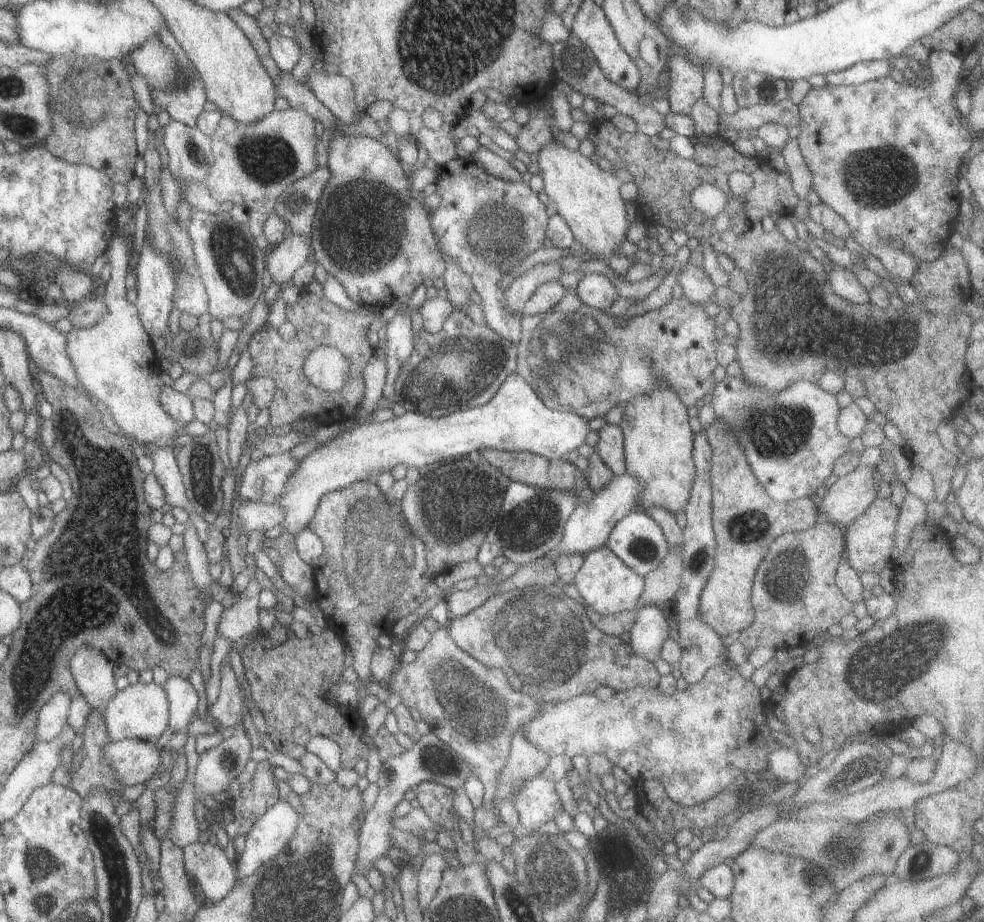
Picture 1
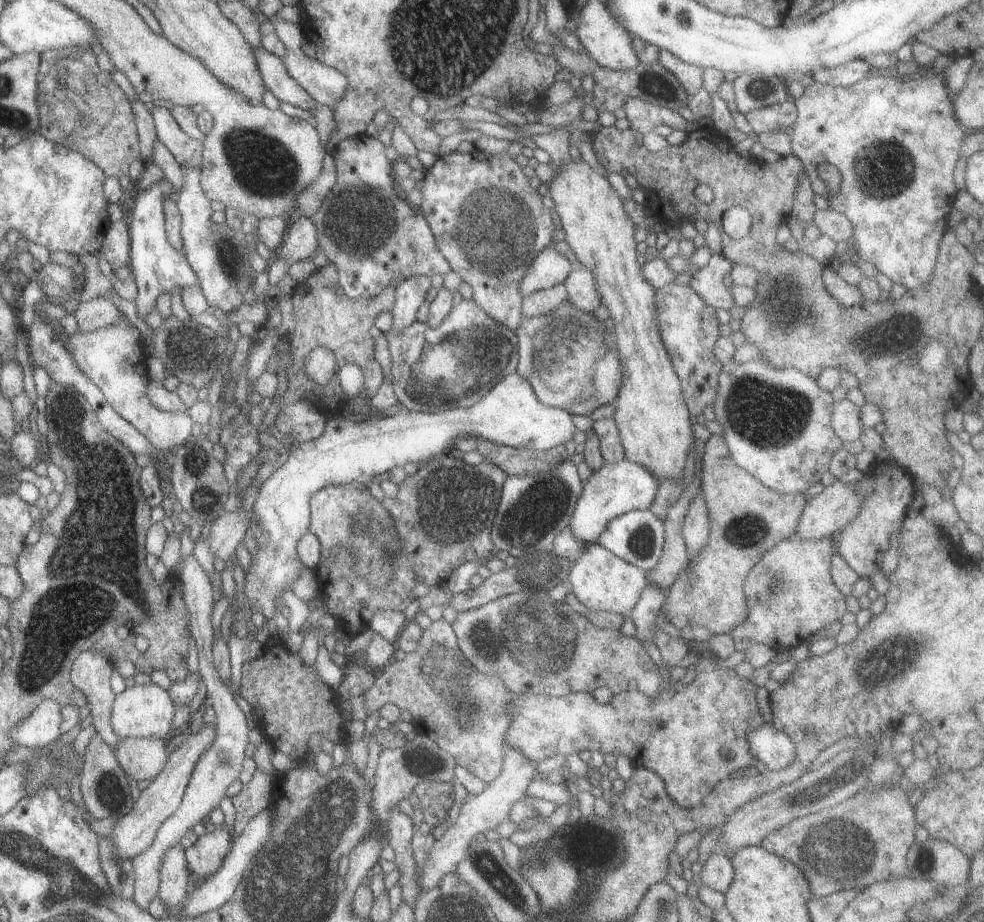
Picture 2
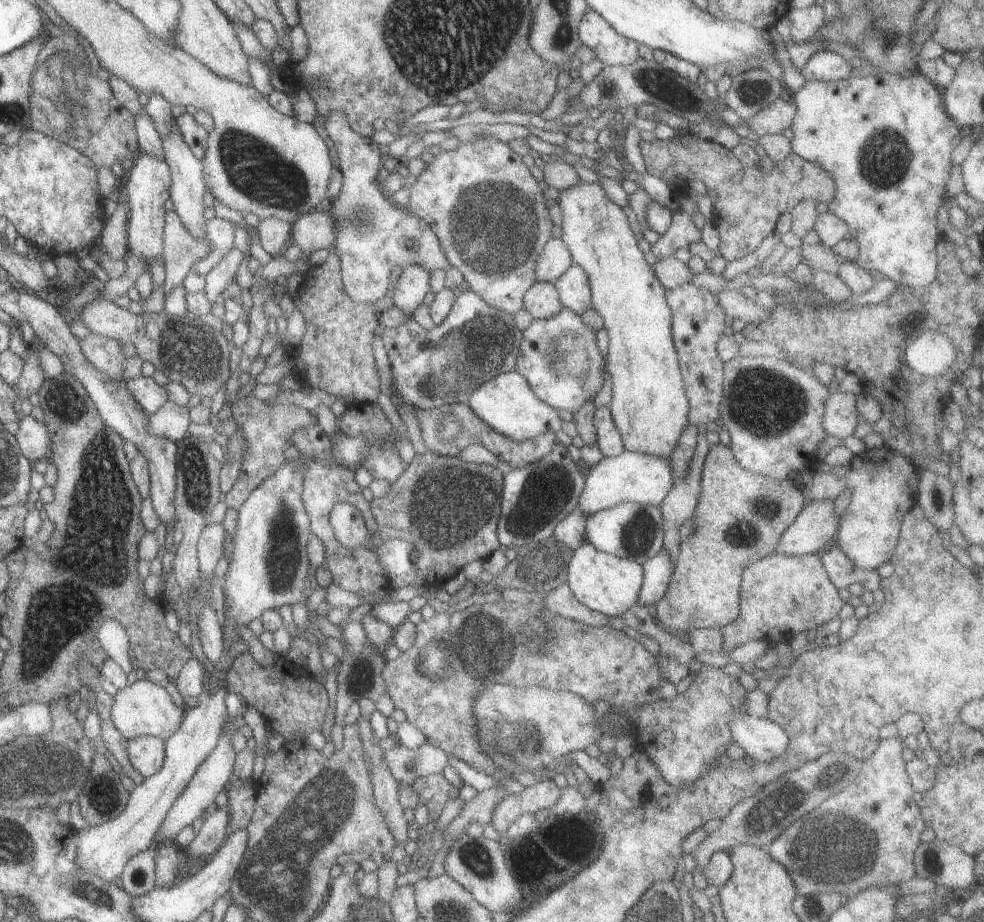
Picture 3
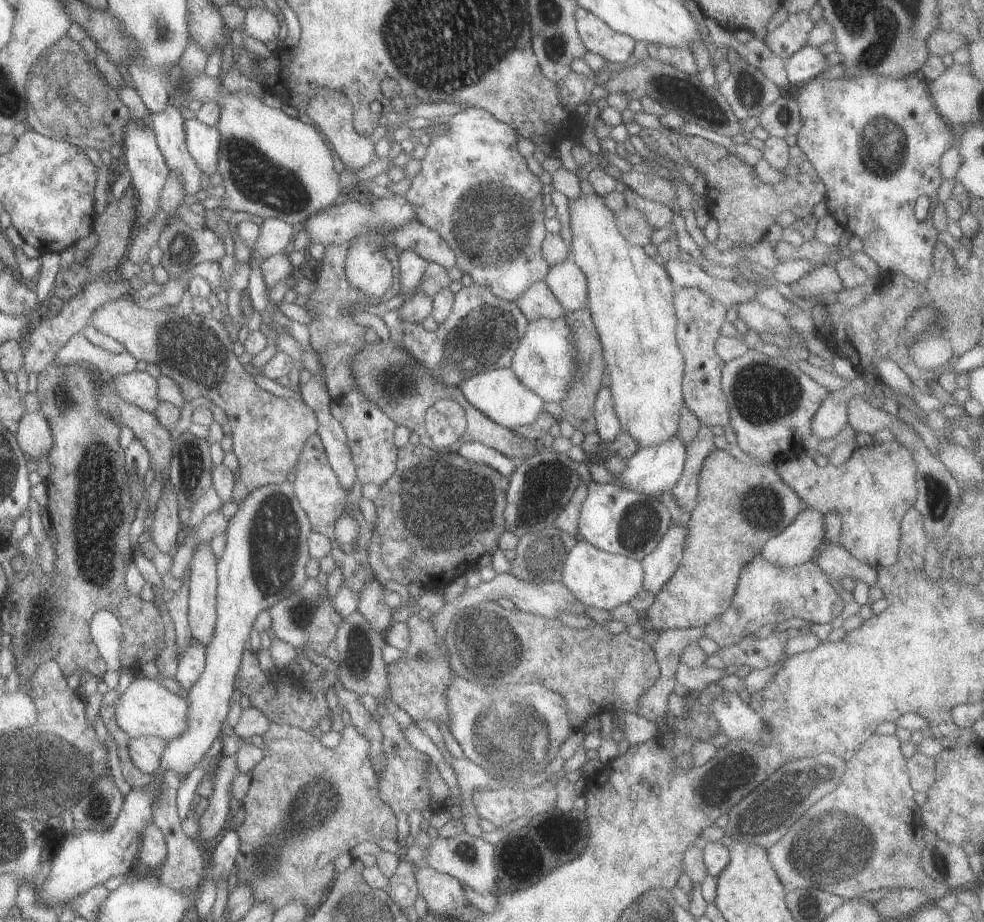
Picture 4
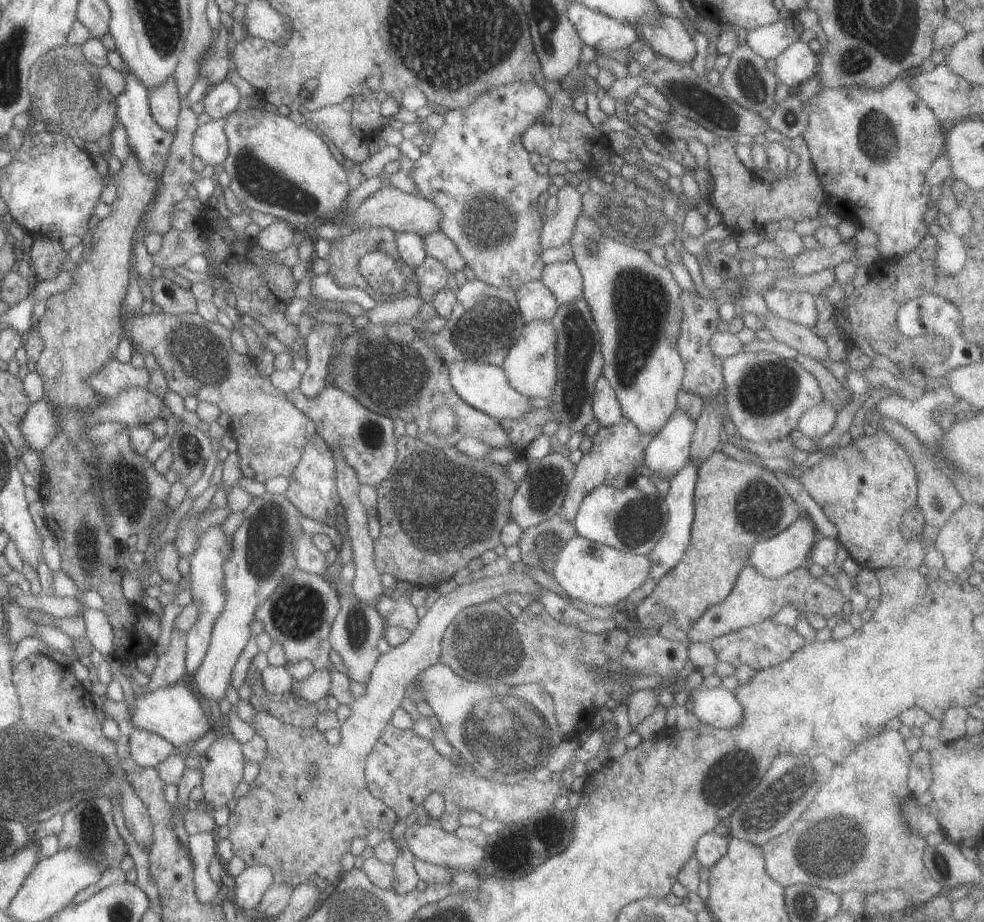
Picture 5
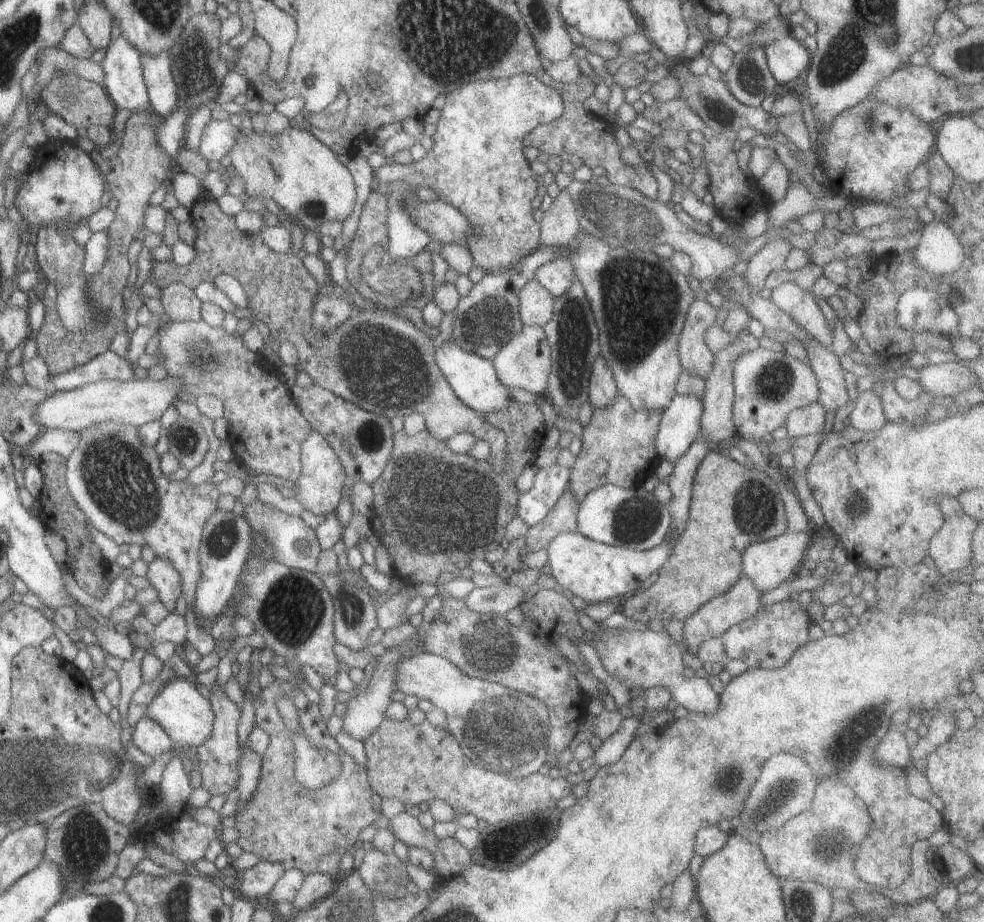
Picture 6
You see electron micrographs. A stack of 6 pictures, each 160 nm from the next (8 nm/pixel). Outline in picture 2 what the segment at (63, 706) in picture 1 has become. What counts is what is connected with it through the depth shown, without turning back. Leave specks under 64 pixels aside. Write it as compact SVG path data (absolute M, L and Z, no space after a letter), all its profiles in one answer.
M42 700L27 718L9 729L9 738L19 747L40 749L60 738L60 710L56 700Z

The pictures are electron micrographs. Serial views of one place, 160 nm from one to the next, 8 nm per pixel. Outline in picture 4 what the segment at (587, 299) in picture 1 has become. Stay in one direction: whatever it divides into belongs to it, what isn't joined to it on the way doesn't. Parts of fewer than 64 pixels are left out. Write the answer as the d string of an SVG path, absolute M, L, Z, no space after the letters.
M568 257L554 264L542 278L545 286L557 299L565 313L586 306L586 281L583 274Z

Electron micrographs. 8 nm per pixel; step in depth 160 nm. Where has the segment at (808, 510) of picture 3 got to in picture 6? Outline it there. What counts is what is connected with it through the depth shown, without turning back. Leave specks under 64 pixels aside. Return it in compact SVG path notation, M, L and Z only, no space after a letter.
M786 530L776 537L750 544L740 556L740 578L748 578L761 593L775 588L796 574L813 535L811 531L789 532Z

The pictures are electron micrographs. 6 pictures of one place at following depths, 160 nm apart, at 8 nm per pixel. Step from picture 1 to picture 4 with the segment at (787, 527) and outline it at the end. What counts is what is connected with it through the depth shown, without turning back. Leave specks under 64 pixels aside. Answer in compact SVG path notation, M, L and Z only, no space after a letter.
M711 449L711 452L703 459L701 468L698 472L698 489L696 492L697 500L693 510L691 510L689 518L685 524L684 539L682 546L682 557L679 561L679 566L673 571L670 579L659 589L657 594L654 594L653 603L643 611L642 622L653 634L664 630L682 629L683 627L701 627L703 628L708 622L711 622L716 616L723 614L723 611L730 605L731 597L733 596L738 574L753 557L758 555L760 548L771 538L778 535L799 513L804 507L803 502L775 472L772 465L769 463L756 465L751 463L742 463L735 457L732 457L727 450Z

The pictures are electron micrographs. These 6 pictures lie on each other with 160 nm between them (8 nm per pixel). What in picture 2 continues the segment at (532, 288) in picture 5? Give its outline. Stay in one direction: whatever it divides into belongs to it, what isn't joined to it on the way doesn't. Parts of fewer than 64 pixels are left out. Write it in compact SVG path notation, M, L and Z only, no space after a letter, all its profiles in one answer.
M561 282L524 296L520 302L520 311L523 319L538 317L551 312L565 300L566 290Z

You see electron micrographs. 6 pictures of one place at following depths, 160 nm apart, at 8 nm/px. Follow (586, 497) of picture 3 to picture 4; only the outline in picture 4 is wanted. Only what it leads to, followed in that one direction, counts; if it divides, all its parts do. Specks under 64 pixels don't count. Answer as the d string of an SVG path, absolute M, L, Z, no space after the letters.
M675 435L664 443L639 447L627 460L624 460L623 469L619 474L614 475L615 480L624 489L663 499L679 480L685 455L686 448Z

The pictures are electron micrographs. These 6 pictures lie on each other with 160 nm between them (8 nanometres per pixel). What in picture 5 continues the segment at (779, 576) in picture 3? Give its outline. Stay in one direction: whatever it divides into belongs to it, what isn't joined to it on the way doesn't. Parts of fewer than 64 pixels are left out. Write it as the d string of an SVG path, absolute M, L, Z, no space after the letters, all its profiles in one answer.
M745 564L739 571L731 592L719 604L705 609L705 612L686 632L686 638L691 643L710 642L728 632L775 618L779 608L784 605L793 605L800 615L806 616L811 612L819 614L826 620L830 616L841 614L843 600L842 594L837 589L827 587L817 577L811 576L806 565L790 570L783 576L770 579L762 577L752 566Z

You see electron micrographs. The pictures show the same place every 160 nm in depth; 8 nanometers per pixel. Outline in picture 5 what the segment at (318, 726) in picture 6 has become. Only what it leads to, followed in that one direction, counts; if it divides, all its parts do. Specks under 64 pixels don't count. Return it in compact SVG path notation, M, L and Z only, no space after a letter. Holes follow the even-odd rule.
M509 570L502 575L470 580L469 583L457 585L451 592L440 595L418 620L407 640L377 657L364 684L363 695L353 699L348 706L349 716L340 723L340 741L336 745L330 745L324 739L324 734L316 728L295 727L289 723L282 723L265 711L256 711L251 728L255 735L266 742L266 753L265 758L258 762L257 775L248 784L246 794L237 799L234 810L228 814L227 840L231 843L232 853L238 856L246 867L269 867L273 885L285 883L293 890L298 884L313 883L324 896L343 873L339 858L341 854L349 851L353 838L363 838L371 830L379 829L388 833L394 831L397 824L395 813L383 802L373 798L367 790L364 781L364 760L391 714L399 707L406 687L424 668L438 662L444 631L454 616L469 605L498 599L503 593L537 595L540 588L529 575ZM311 769L314 770L313 775L309 772Z

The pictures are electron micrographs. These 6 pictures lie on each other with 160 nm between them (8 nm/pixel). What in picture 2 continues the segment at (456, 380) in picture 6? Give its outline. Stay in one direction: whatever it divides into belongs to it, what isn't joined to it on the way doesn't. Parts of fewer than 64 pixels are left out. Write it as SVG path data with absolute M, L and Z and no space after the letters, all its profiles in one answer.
M516 372L509 373L499 379L475 404L468 407L455 407L441 412L415 412L401 408L393 416L384 418L362 418L351 421L344 417L333 418L325 423L322 433L310 441L293 443L285 450L285 455L279 462L279 467L261 484L250 511L256 518L256 533L269 534L267 544L258 546L253 560L250 560L247 574L243 581L243 594L249 600L249 608L262 612L265 620L273 616L277 598L297 578L299 569L303 566L298 561L295 545L308 532L310 516L308 500L325 485L342 485L355 481L368 485L370 480L377 480L381 474L393 467L402 467L405 463L415 463L423 466L427 460L439 453L447 453L451 449L455 437L471 435L508 447L523 447L536 451L546 451L569 442L573 432L577 431L571 415L557 407L546 407L534 395L532 386L527 379Z

